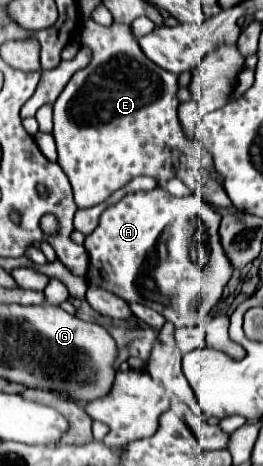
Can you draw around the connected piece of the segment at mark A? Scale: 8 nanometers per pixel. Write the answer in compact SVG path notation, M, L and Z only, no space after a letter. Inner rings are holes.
M152 189L148 193L126 195L114 207L108 207L100 217L100 225L94 233L90 233L84 241L90 253L90 269L88 269L88 285L98 285L124 301L144 303L154 311L160 311L174 327L188 327L188 325L204 325L208 313L222 297L222 289L232 275L232 265L228 263L218 237L220 215L214 207L210 207L200 195L188 197L172 197L166 189ZM206 231L206 265L198 265L192 259L192 243L196 241L196 233Z

